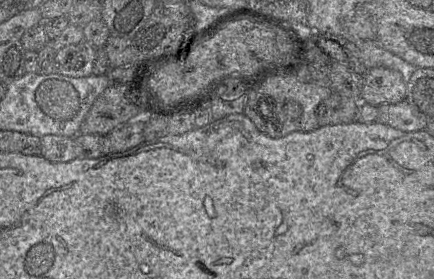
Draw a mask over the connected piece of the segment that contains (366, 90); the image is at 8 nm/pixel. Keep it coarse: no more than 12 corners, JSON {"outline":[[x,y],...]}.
{"outline":[[367,71],[360,100],[372,106],[405,100],[400,72]]}

